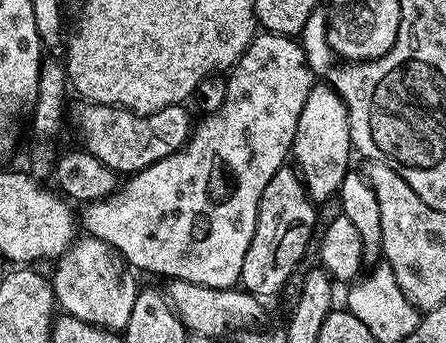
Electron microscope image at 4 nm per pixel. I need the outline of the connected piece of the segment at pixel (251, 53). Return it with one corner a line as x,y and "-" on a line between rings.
263,31
255,35
255,38
248,47
246,53
240,57
238,63
234,65
226,80
226,97
224,106
220,110
203,115
202,121
197,121
196,127
191,131
189,140
186,141
186,147
173,152
168,158
148,166
143,172
133,173
130,180
121,185
110,196
103,200
93,200
91,204
85,205
80,212
80,224
87,229
89,235
96,237
98,240
111,244
113,248
120,253
123,260
131,269
143,268
146,272
155,272
158,276
166,276
170,280
183,280
184,282
196,282
200,286
212,286
213,288
232,288
235,287
242,279
242,267
244,266
244,256
248,254
248,246
256,234
258,225
258,207
260,198
264,194
264,186
272,182
272,174
280,170
287,163
294,147
294,135
300,114
310,97
310,89
316,83
316,77
310,73
310,64
306,61
306,52
298,45
297,39
289,36
275,36
273,32

